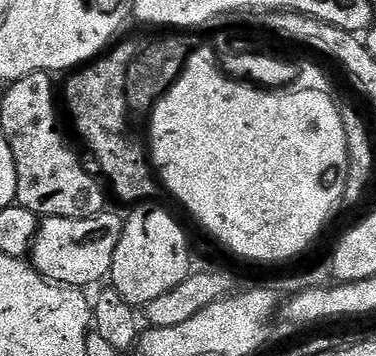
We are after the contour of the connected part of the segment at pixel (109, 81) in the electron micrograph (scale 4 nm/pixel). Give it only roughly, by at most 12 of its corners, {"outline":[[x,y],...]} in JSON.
{"outline":[[138,45],[74,71],[65,104],[128,206],[159,189],[150,109],[128,97]]}

